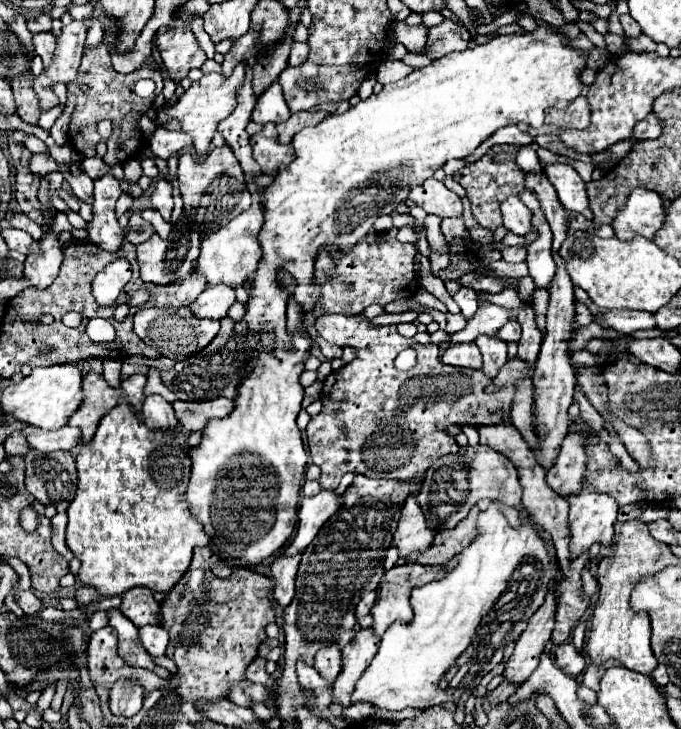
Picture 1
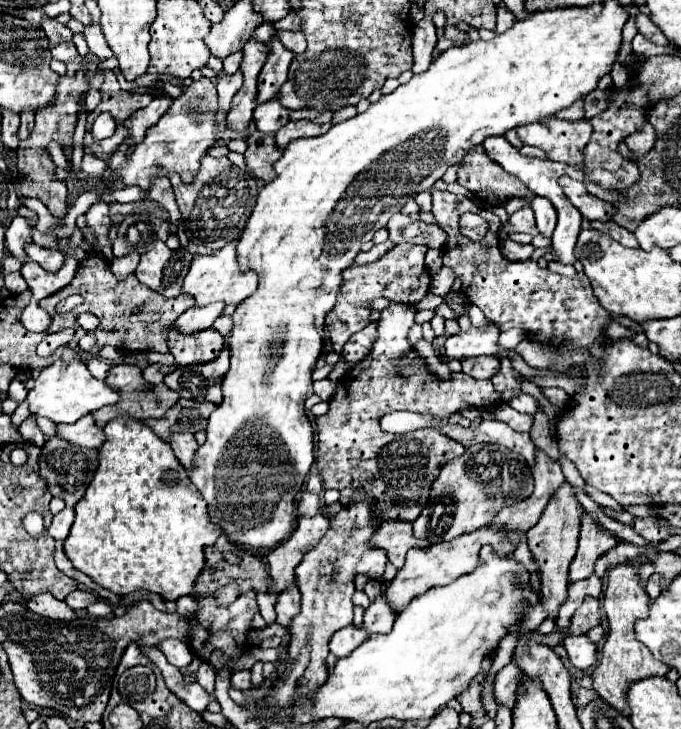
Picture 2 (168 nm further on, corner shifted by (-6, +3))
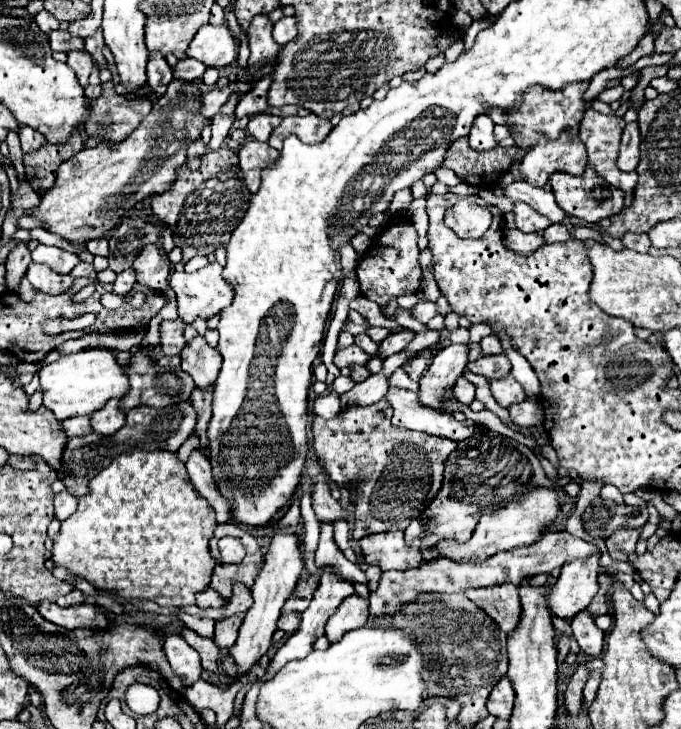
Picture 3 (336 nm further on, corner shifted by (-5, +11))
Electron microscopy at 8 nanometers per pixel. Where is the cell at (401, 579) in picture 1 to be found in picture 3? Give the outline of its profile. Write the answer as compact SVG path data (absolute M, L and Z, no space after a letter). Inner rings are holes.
M534 488L534 492L530 492L522 502L512 502L510 506L500 508L492 514L484 514L468 542L458 544L454 540L442 540L442 544L438 544L438 552L456 562L484 562L500 550L530 546L546 532L546 528L554 524L554 520L560 514L564 496L566 494L562 490Z

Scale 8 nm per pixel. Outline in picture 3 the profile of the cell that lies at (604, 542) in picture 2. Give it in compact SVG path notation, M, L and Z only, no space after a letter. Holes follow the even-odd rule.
M590 556L590 560L576 560L562 568L554 592L548 596L548 606L554 616L562 620L570 620L580 610L588 608L592 598L598 592L598 556Z

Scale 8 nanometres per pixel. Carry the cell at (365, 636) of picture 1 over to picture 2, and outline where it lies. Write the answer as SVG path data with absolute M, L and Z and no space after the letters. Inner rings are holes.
M379 596L379 600L371 602L371 606L365 610L363 628L365 628L367 636L391 632L395 616L397 616L397 612L391 612L391 608L387 608L387 602L383 600L383 596Z

